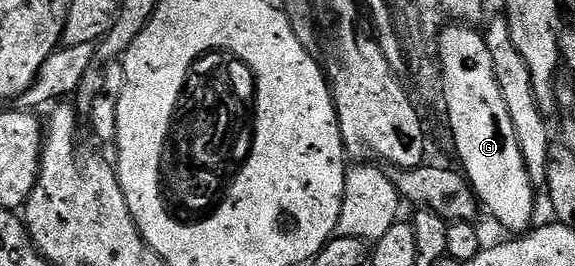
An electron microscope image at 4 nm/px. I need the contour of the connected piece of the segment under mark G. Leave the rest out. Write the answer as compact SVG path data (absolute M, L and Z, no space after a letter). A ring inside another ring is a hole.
M462 22L448 25L438 33L437 63L455 152L463 163L461 171L485 212L501 227L508 228L511 231L508 233L522 234L533 224L537 188L525 170L525 160L517 146L517 134L513 131L509 110L505 110L505 98L501 98L501 88L493 74L493 58L485 46L482 31Z

